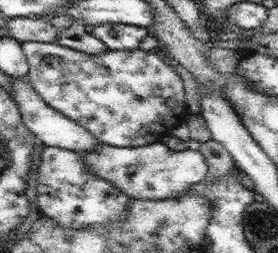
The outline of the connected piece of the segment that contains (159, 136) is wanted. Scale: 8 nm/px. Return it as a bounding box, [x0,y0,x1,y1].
[22,42,190,147]

